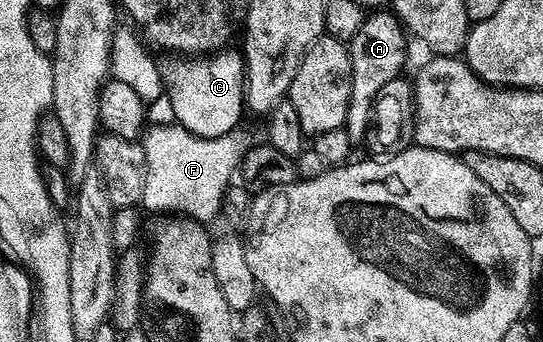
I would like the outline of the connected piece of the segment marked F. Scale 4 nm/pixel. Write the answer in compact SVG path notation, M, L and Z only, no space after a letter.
M149 126L142 136L146 153L146 189L142 189L139 206L145 212L185 211L182 213L187 218L205 225L211 224L211 219L221 214L225 192L237 174L246 144L236 133L203 139L185 127L171 126Z

